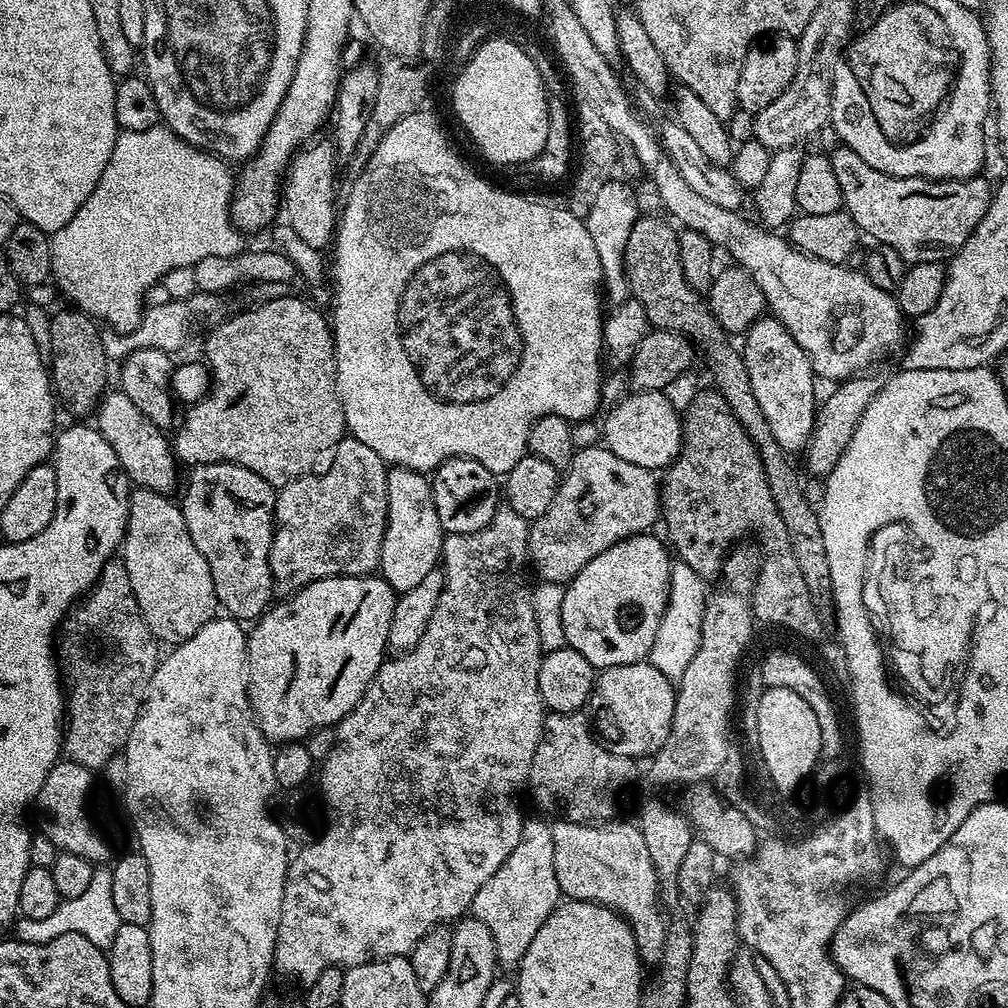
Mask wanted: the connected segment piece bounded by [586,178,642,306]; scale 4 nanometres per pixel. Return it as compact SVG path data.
M619 178L608 180L590 206L586 223L590 230L590 238L594 238L594 246L598 250L598 262L602 262L602 296L609 305L616 305L630 297L628 279L624 269L626 242L630 242L630 230L634 230L634 222L640 219L642 209L636 201L636 192Z

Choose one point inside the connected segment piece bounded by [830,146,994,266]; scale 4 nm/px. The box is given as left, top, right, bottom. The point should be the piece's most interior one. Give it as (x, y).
(926, 220)

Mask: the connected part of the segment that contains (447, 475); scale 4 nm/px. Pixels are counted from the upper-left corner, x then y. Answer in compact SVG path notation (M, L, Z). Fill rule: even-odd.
M451 456L434 469L430 483L434 510L438 510L438 522L442 522L445 533L474 534L490 523L502 507L502 484L497 473L486 470L477 460Z

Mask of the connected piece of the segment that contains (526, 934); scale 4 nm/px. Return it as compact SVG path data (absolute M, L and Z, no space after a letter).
M528 818L524 820L524 829L518 846L514 846L506 862L502 862L502 866L498 866L498 870L494 870L494 874L486 878L486 882L482 882L478 894L474 894L470 912L486 924L486 930L490 930L497 965L501 969L516 970L519 969L520 959L524 957L526 950L530 950L530 942L534 942L534 934L538 934L544 920L550 918L550 914L556 911L561 900L562 893L558 886L558 878L554 874L554 840L551 827L547 823L544 825L540 820Z

